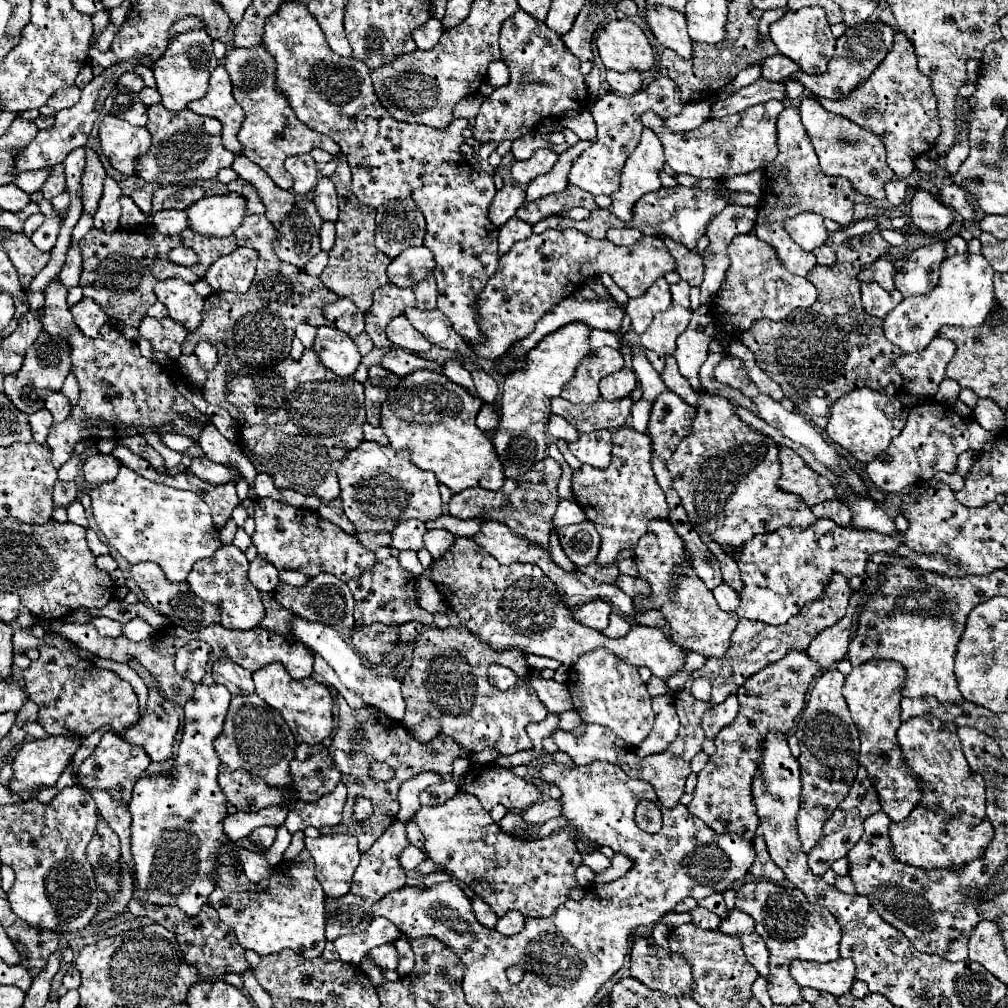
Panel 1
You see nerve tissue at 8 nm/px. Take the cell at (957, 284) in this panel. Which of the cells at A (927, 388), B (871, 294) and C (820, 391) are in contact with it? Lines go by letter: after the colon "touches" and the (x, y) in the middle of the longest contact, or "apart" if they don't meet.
A: touches (922, 349)
B: touches (893, 308)
C: touches (889, 340)

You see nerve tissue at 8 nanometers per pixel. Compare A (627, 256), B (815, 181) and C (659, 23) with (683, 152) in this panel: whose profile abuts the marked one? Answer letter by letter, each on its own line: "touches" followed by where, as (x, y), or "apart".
A: apart
B: touches (776, 139)
C: apart

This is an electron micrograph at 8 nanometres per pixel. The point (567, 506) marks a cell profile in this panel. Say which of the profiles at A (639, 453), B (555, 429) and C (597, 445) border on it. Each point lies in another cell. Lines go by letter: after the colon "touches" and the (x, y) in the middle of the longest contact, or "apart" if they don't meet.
A: touches (581, 509)
B: apart
C: apart

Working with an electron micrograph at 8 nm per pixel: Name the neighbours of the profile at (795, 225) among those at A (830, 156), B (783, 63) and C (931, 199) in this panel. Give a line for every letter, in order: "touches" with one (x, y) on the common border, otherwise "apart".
A: apart
B: apart
C: apart

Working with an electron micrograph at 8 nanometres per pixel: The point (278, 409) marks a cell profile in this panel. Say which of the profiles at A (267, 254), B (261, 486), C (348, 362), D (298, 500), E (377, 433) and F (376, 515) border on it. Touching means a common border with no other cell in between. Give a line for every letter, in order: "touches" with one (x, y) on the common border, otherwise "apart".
A: touches (247, 376)
B: touches (271, 477)
C: touches (328, 367)
D: touches (293, 489)
E: touches (362, 430)
F: touches (339, 466)

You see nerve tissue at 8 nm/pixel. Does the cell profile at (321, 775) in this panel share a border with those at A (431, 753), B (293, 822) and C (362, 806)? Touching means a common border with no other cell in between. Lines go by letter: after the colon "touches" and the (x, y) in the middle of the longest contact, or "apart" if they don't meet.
A: touches (335, 764)
B: touches (325, 794)
C: apart

